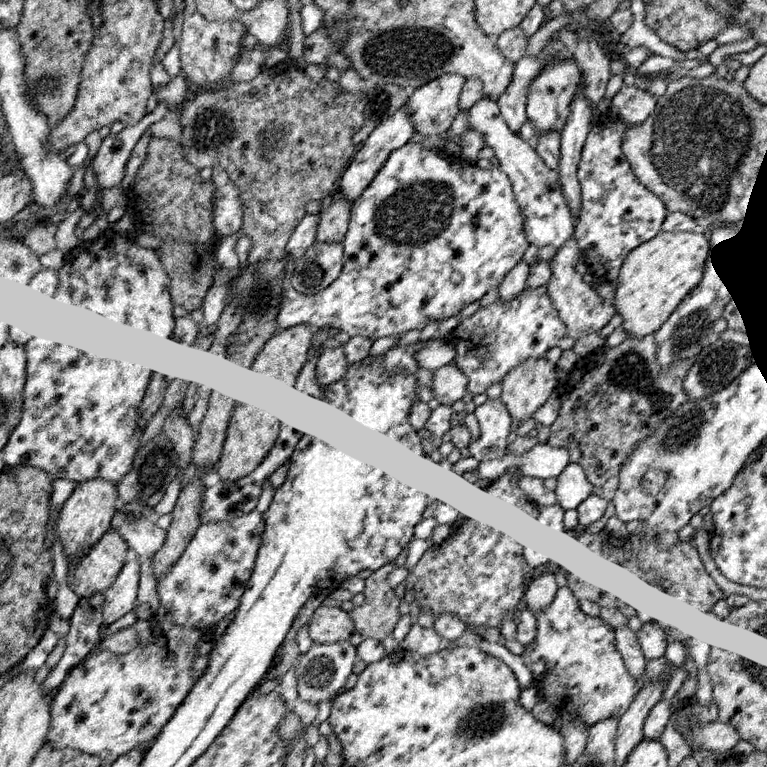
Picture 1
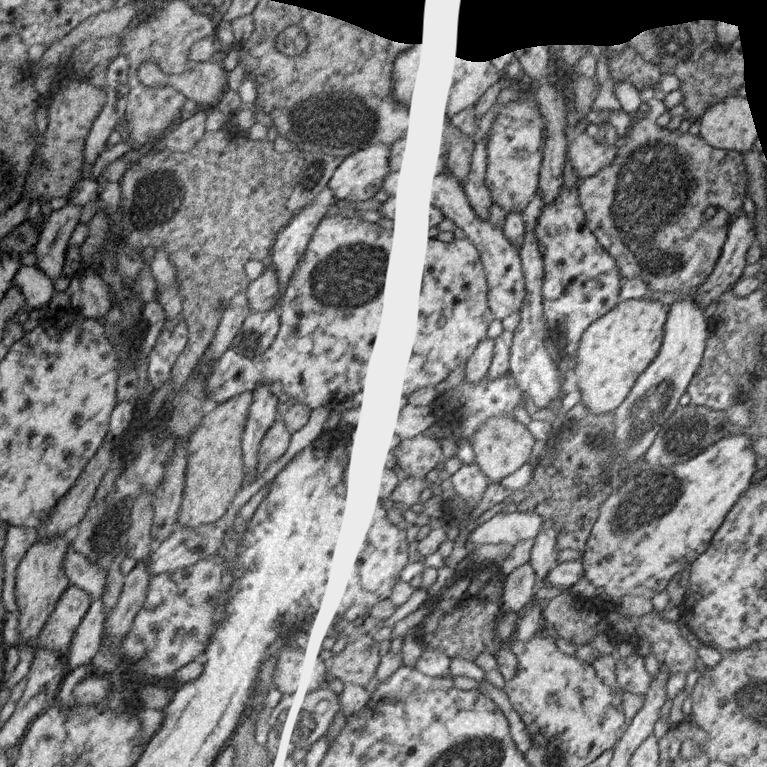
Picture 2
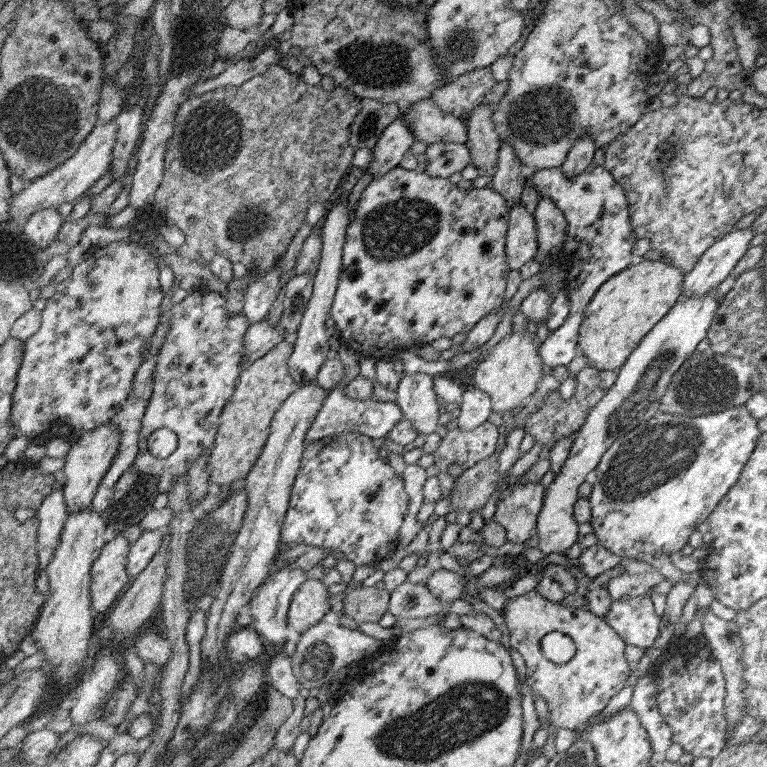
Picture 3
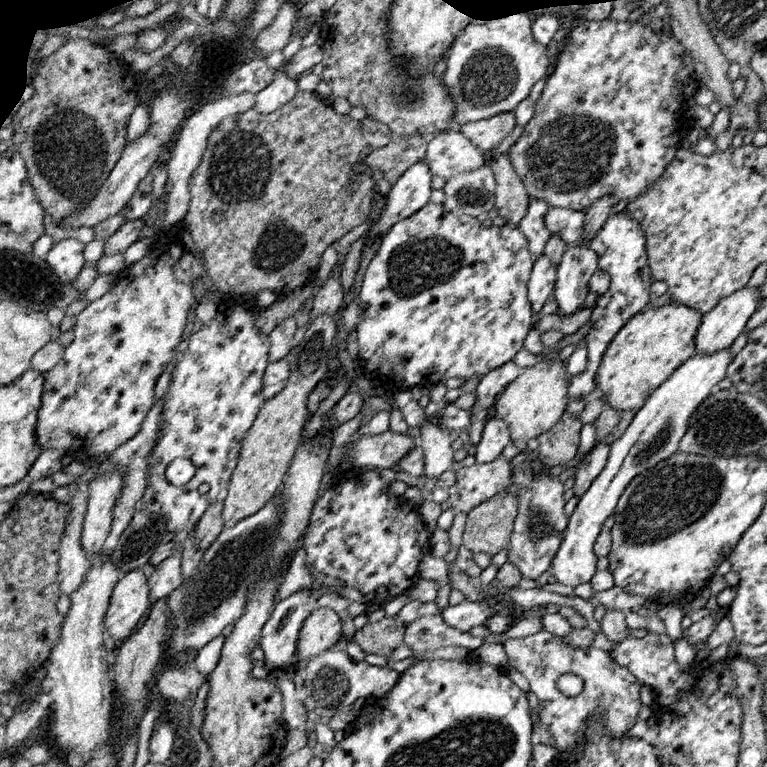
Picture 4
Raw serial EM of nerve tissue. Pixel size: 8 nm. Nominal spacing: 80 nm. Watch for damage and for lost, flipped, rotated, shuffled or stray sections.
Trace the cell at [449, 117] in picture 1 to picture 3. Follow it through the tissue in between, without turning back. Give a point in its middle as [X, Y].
[388, 154]

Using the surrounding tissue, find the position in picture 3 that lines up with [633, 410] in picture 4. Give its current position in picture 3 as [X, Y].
[609, 372]

